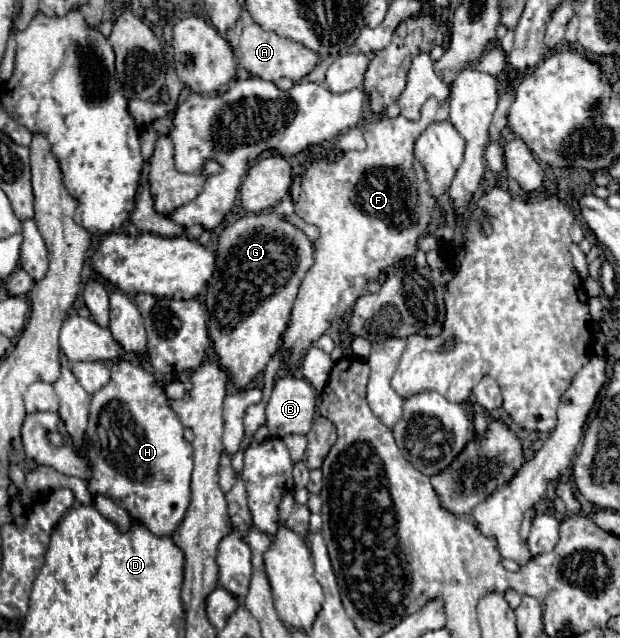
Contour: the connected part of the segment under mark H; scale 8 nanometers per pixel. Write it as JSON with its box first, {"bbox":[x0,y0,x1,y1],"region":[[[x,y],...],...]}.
{"bbox":[22,360,192,536],"region":[[[126,360],[112,366],[110,384],[92,396],[86,446],[78,452],[68,432],[62,430],[56,412],[28,414],[22,442],[34,464],[46,464],[66,476],[86,480],[92,496],[108,496],[150,532],[166,536],[174,534],[190,504],[192,444],[184,440],[184,426],[170,408],[166,394],[156,386],[156,378],[142,370]]]}

